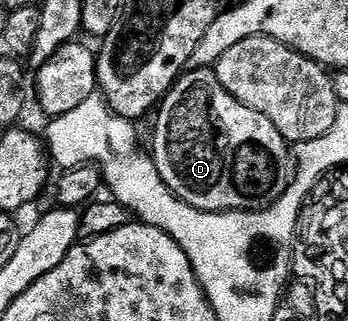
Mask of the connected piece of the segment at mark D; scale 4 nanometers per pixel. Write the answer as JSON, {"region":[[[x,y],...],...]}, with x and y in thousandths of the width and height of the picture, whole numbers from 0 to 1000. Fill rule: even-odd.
{"region":[[[615,209],[549,212],[529,221],[526,234],[506,249],[503,265],[480,283],[480,296],[468,302],[454,327],[454,349],[457,377],[445,386],[440,495],[463,555],[480,573],[483,592],[517,611],[543,642],[592,660],[716,660],[767,648],[807,620],[819,592],[830,592],[830,579],[845,567],[853,498],[842,483],[839,452],[828,449],[825,433],[802,414],[796,393],[784,393],[784,380],[773,380],[773,368],[761,368],[761,355],[750,355],[739,343],[704,330],[681,305],[670,305],[670,293],[658,293],[658,280],[647,280],[647,268],[635,268]]]}

